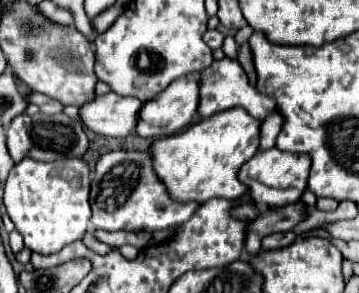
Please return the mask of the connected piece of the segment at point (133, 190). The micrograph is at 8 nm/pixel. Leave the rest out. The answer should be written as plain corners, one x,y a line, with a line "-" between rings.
107,152
103,154
93,172
91,180
91,224
95,228
115,232
115,230
129,230
129,232
157,232
165,228
175,228
187,222
193,212
199,208
195,202
175,202
169,198
165,184
153,170
151,154
149,152

